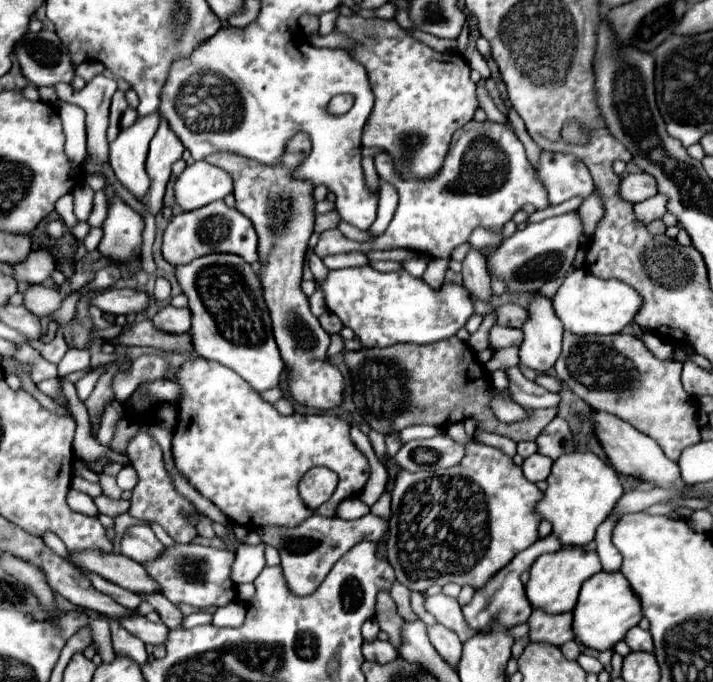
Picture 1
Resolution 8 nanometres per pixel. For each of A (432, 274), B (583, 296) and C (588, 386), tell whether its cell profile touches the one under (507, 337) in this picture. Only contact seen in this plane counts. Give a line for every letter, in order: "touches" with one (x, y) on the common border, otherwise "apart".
A: apart
B: apart
C: apart

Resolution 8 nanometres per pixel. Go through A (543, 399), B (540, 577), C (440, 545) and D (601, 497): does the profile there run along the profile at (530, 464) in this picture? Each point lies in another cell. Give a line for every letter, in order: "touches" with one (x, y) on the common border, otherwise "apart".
A: apart
B: apart
C: touches (525, 477)
D: touches (550, 470)

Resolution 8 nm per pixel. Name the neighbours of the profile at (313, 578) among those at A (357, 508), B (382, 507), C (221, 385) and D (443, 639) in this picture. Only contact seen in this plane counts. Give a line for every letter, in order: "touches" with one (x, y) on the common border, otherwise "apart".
A: touches (351, 519)
B: touches (378, 516)
C: touches (294, 526)
D: apart

